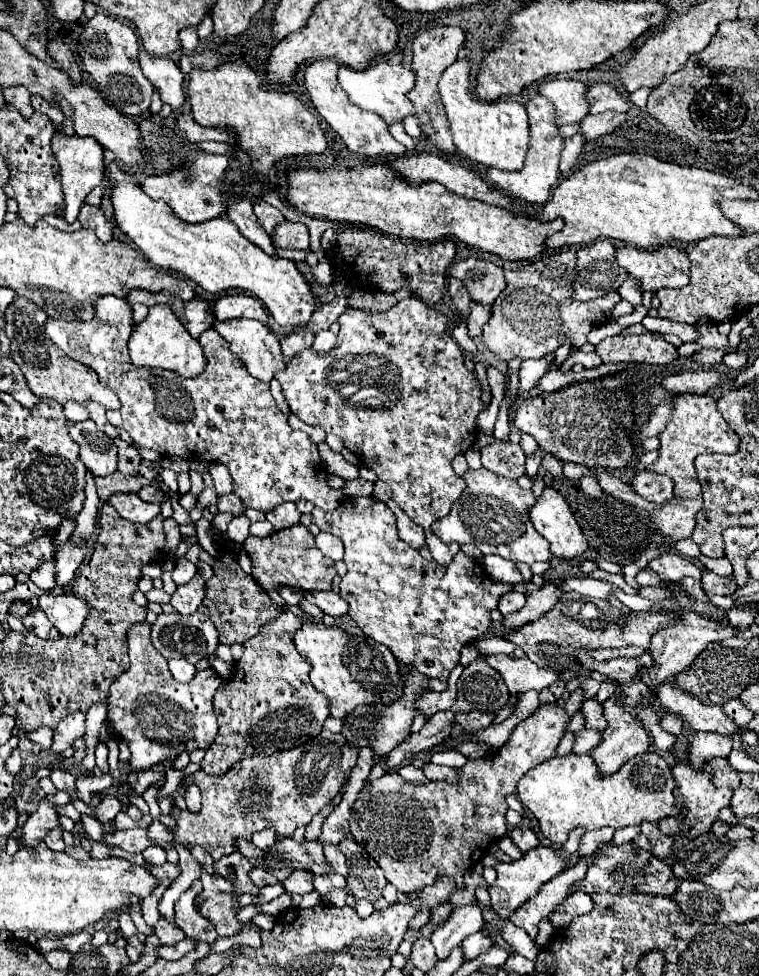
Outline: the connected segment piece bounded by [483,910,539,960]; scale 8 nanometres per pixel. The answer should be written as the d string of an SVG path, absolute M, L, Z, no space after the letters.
M483 910L483 914L485 914L485 920L487 920L487 922L491 922L491 924L495 924L495 926L501 928L501 936L505 938L505 942L507 942L517 954L521 954L521 956L525 956L525 958L529 958L529 960L537 960L537 956L539 956L539 946L527 936L527 932L523 932L523 928L513 926L509 920L503 922L499 916L491 914L489 910Z

